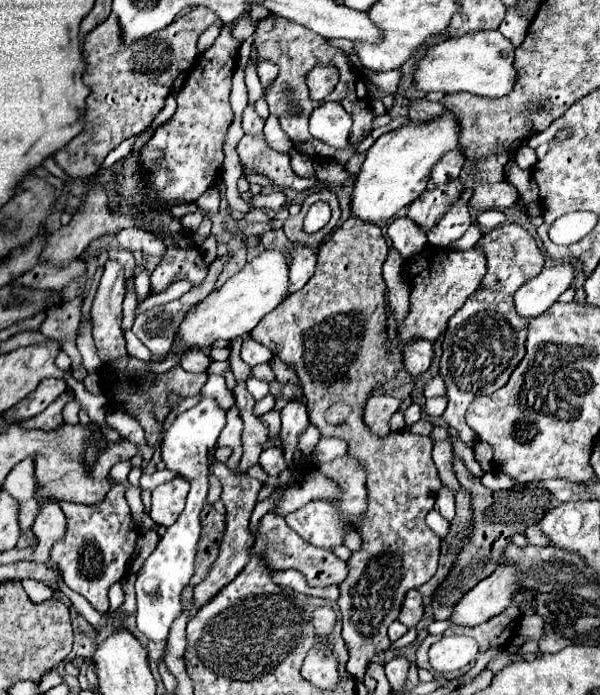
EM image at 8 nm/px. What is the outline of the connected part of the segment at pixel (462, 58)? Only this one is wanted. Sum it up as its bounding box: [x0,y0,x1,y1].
[415,30,517,96]

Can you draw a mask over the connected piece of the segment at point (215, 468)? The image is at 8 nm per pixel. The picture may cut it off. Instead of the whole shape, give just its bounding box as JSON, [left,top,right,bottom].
[195,458,261,608]

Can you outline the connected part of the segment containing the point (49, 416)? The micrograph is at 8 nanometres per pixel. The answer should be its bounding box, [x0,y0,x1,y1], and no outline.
[19,394,71,430]

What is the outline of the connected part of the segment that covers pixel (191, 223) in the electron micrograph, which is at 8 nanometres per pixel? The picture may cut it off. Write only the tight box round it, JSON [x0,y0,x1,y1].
[181,210,204,232]

